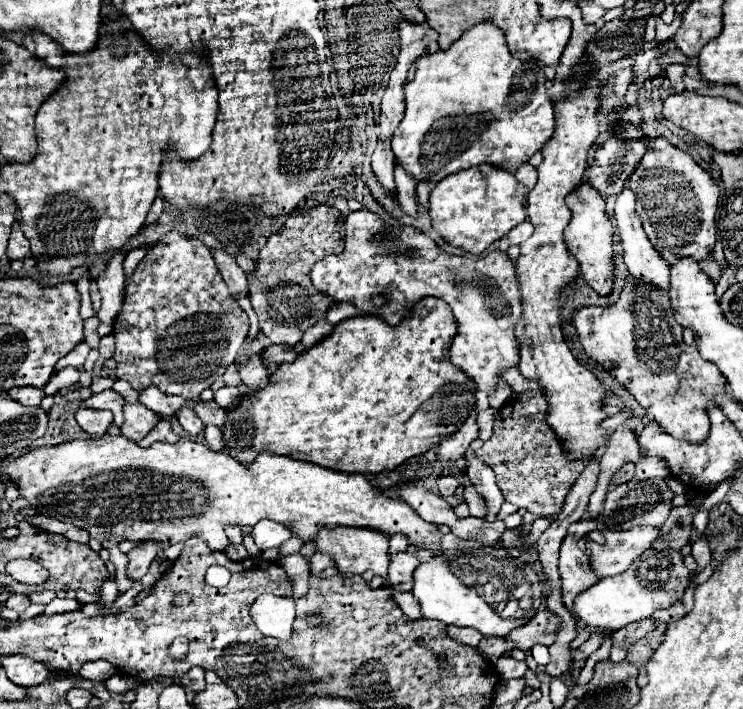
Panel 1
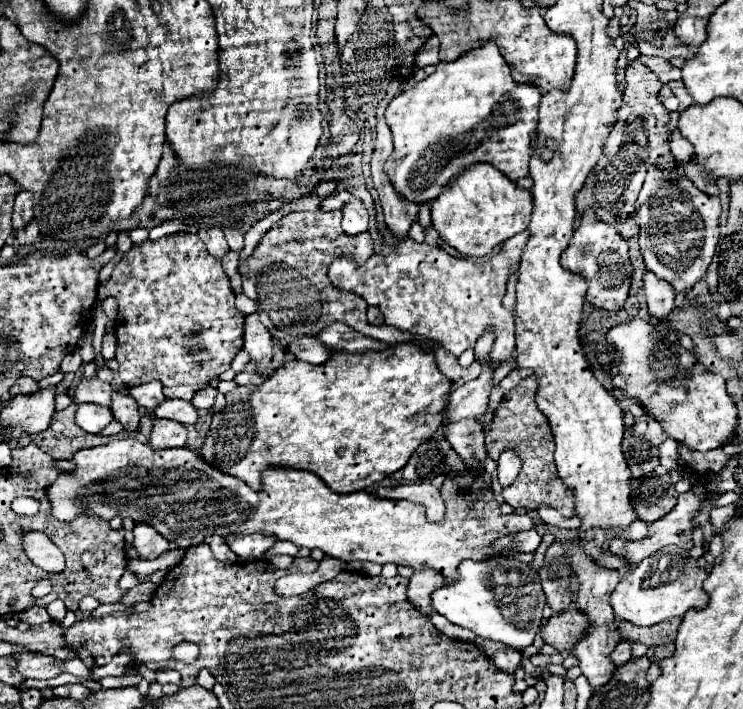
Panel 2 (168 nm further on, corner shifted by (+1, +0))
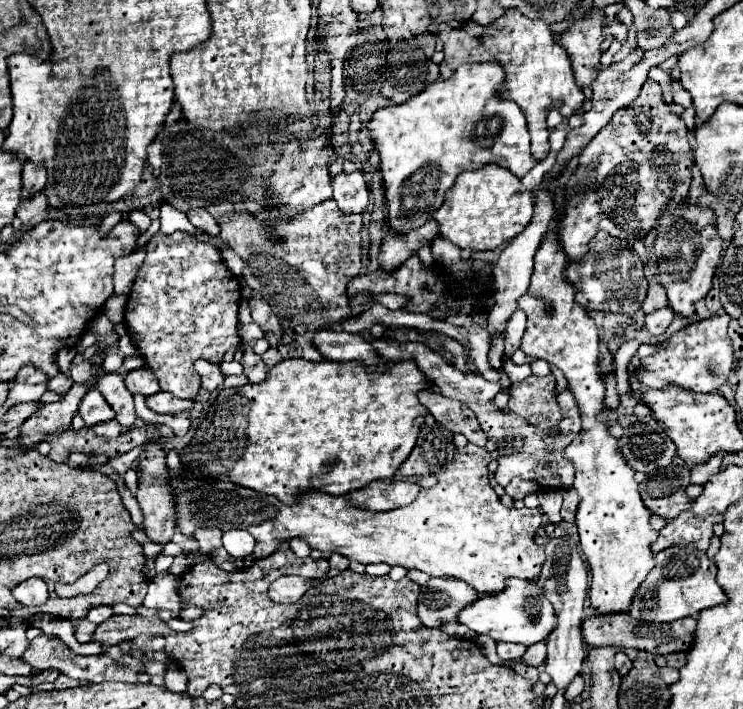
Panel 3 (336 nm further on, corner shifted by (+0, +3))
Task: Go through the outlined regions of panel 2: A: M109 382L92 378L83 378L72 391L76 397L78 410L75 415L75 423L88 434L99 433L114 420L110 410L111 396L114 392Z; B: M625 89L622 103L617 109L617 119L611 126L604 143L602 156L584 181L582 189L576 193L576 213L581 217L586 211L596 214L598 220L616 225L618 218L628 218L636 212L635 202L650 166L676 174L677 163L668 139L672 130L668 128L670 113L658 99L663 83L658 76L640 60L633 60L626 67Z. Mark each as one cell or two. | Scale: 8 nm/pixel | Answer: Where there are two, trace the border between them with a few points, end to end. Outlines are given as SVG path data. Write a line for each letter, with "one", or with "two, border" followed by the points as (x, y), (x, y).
A: two, border (77, 404), (81, 402), (99, 403), (108, 407)
B: one

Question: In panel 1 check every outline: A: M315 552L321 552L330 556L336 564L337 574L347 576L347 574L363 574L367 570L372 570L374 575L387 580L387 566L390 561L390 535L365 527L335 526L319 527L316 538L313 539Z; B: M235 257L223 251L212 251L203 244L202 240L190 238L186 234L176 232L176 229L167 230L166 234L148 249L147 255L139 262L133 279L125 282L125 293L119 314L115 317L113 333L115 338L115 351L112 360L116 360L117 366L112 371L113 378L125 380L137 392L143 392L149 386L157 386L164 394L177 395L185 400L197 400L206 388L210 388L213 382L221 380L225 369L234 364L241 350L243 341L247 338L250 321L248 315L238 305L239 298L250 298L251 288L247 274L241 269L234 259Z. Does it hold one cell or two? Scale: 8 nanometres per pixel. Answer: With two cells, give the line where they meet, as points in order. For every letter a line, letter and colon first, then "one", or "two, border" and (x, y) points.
A: one
B: two, border (212, 251), (216, 268), (228, 289), (228, 293), (237, 303)

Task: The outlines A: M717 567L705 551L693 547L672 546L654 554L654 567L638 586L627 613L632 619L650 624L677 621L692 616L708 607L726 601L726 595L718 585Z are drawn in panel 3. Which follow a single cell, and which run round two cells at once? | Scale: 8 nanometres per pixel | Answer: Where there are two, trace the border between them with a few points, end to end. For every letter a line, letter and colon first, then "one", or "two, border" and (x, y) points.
A: one

